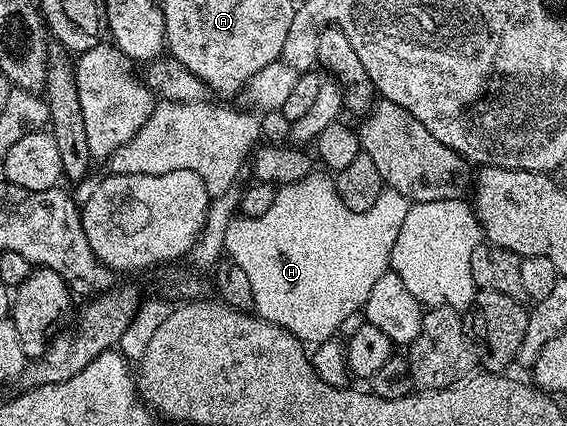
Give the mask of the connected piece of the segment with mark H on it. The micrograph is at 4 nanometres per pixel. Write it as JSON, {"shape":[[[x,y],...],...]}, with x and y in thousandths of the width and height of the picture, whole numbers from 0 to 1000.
{"shape":[[[550,404],[538,423],[490,439],[481,479],[460,507],[413,512],[397,545],[393,575],[399,603],[432,638],[439,669],[446,674],[448,735],[487,756],[536,808],[589,796],[596,786],[591,782],[624,737],[638,730],[651,704],[651,685],[658,685],[658,667],[684,641],[700,549],[727,481],[714,460],[707,460],[707,451],[677,441],[672,460],[665,460],[665,479],[658,479],[651,498],[631,502],[601,479],[589,415],[570,408]]]}

